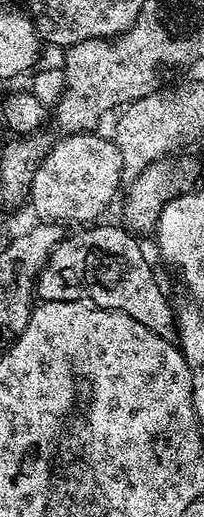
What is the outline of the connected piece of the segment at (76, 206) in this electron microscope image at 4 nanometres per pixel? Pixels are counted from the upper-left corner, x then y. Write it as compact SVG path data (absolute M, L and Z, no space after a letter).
M79 133L68 135L58 140L51 146L49 153L42 158L42 164L36 169L36 177L30 186L28 196L29 202L34 202L34 211L39 216L39 220L47 223L57 223L67 225L66 223L78 223L74 225L90 225L106 211L106 206L114 199L114 194L123 186L122 175L124 168L120 149L114 143L113 138L106 139L99 133Z

